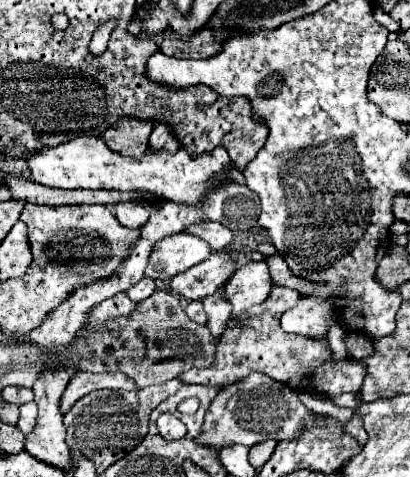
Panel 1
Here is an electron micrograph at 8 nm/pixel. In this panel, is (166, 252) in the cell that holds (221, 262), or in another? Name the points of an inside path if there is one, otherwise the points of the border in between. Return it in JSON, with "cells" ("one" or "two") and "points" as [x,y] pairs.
{"cells":"two","points":[[168,282],[175,275],[187,271],[187,269],[202,263],[205,259],[210,259],[214,252]]}

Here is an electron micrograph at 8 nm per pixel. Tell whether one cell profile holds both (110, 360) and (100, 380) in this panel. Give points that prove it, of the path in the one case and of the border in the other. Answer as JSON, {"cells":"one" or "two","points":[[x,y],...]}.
{"cells":"two","points":[[80,370],[92,372],[120,371],[121,373],[130,375],[135,380],[135,383],[138,384],[138,388]]}

